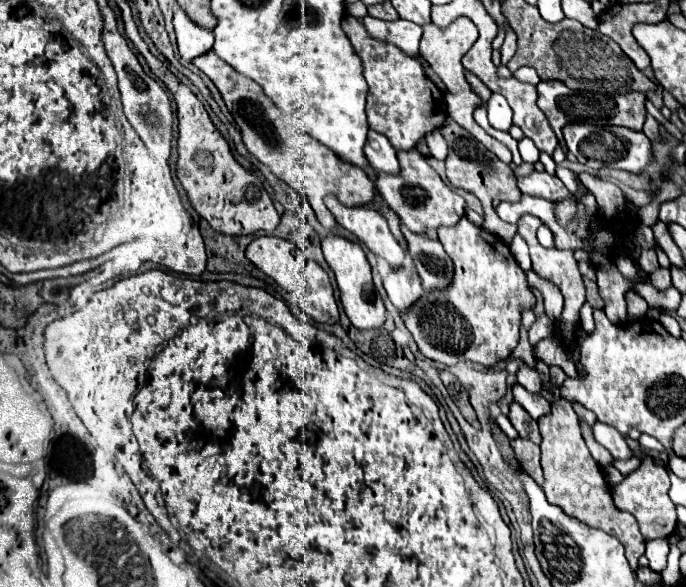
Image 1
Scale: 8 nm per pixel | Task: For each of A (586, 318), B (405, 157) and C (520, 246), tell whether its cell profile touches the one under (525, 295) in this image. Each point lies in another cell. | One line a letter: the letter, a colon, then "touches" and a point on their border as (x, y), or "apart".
A: apart
B: touches (450, 224)
C: touches (515, 260)

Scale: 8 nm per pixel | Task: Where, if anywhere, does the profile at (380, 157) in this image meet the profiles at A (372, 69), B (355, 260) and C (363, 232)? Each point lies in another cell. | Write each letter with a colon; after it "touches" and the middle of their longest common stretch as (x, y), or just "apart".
A: touches (385, 137)
B: apart
C: apart

